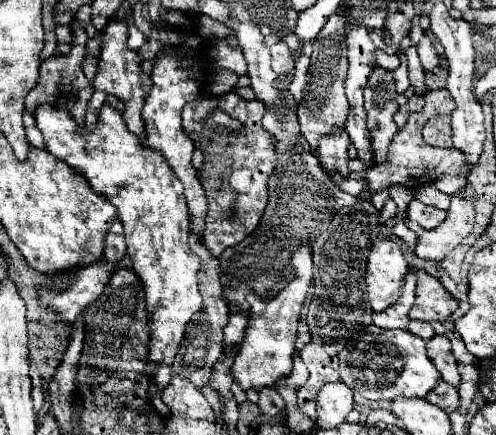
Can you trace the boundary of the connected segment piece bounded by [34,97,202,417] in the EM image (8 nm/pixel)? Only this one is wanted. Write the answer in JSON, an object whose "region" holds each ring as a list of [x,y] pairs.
{"region":[[[62,97],[62,105],[40,105],[34,111],[36,125],[44,135],[46,149],[54,157],[66,161],[74,171],[82,173],[90,181],[94,191],[106,195],[118,209],[118,217],[124,225],[126,249],[128,249],[128,255],[132,257],[132,269],[140,275],[144,283],[144,291],[146,291],[146,309],[150,317],[150,339],[152,339],[150,349],[148,349],[146,375],[148,375],[149,383],[154,384],[157,389],[157,393],[150,401],[154,409],[162,417],[166,417],[168,407],[162,403],[161,392],[171,380],[172,361],[184,337],[184,327],[192,319],[192,315],[202,309],[202,297],[198,293],[198,277],[196,277],[200,269],[200,257],[192,253],[188,245],[190,229],[186,221],[188,213],[186,213],[186,199],[182,197],[182,183],[178,181],[178,177],[174,177],[174,171],[170,171],[162,153],[158,153],[156,149],[150,149],[148,145],[142,143],[142,139],[136,133],[128,131],[122,111],[114,107],[104,107],[102,117],[96,123],[94,131],[88,131],[84,125],[78,125],[70,117],[70,113],[66,113],[66,105],[70,105],[70,101],[74,101],[74,97]]]}

